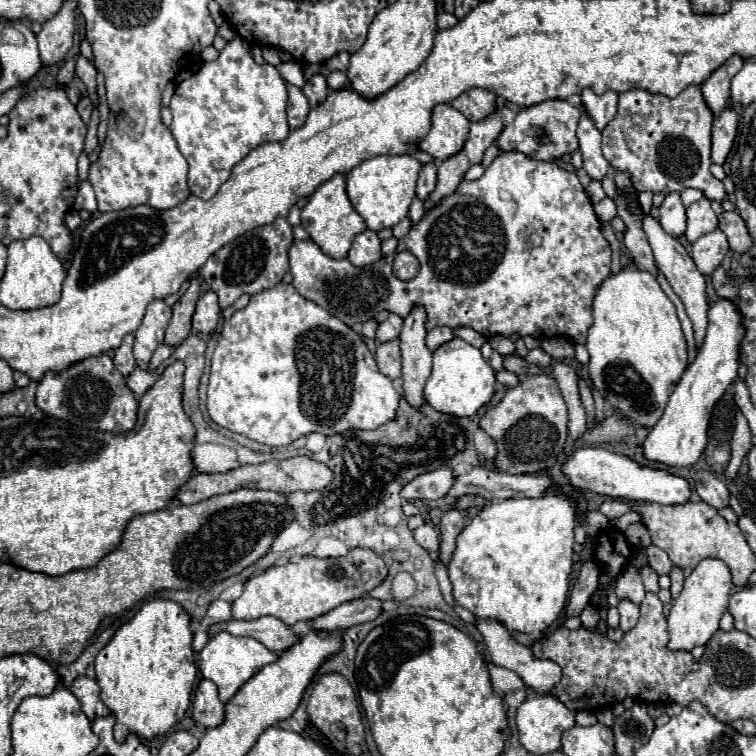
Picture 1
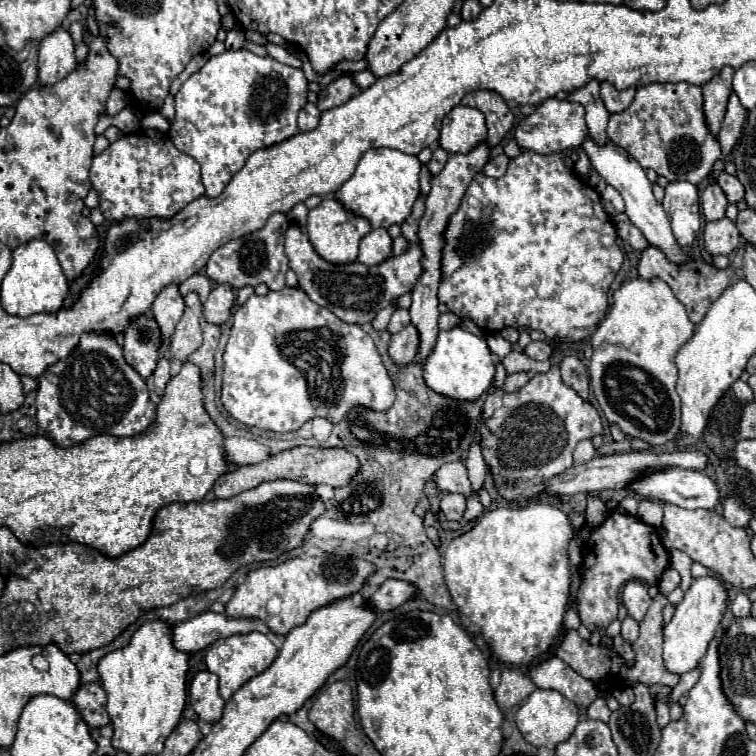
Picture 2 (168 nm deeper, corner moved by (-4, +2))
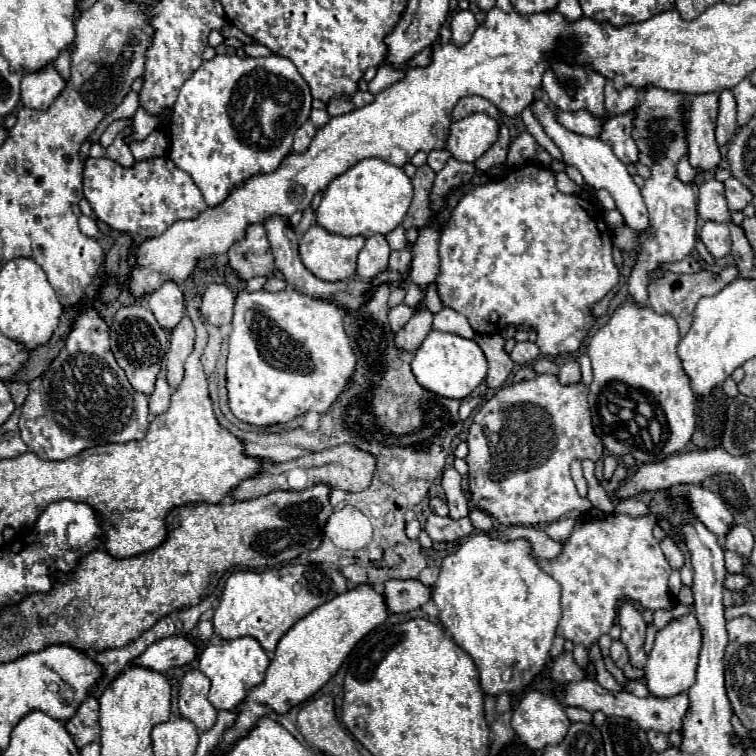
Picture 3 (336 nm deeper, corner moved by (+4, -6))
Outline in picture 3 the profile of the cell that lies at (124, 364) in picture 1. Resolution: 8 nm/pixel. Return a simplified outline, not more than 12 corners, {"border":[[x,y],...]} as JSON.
{"border":[[138,304],[120,308],[110,348],[134,390],[150,396],[166,330]]}

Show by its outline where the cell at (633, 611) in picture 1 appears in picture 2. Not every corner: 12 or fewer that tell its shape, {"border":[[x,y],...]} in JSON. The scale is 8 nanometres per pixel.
{"border":[[628,616],[620,636],[632,644],[638,638],[638,622]]}

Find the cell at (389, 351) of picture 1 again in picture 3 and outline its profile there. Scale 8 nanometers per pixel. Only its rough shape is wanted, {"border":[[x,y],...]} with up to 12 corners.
{"border":[[416,310],[394,336],[396,348],[416,352],[430,330],[430,310]]}

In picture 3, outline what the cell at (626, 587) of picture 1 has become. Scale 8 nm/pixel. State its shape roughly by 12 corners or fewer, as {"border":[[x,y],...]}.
{"border":[[630,600],[620,606],[620,640],[634,666],[644,666],[646,622]]}

